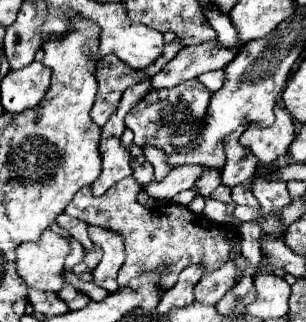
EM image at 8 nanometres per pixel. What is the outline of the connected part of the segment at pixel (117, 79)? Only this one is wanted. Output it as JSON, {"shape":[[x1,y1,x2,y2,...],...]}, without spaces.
{"shape":[[174,38,168,48,164,50,164,54,160,54,160,60,156,60,152,66,144,68,144,70,132,70,128,64,120,62,118,58,114,58,112,54,106,56,104,60,100,60,96,64,96,82,98,82,98,96,96,96,96,104,92,108,92,120,98,126,104,126,106,120,112,116,112,112,116,110,122,92,130,86,134,86,136,82,142,82,146,78,152,78,154,74,158,74,158,70,168,64,172,58,176,58,176,54,184,48,184,42,180,42,180,38]]}

